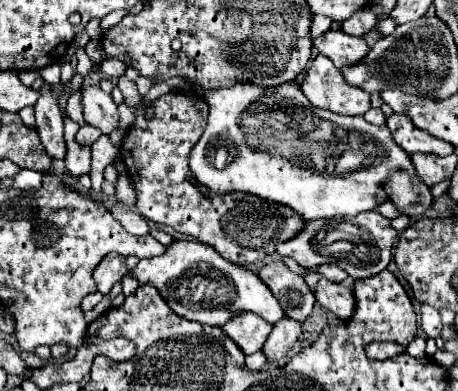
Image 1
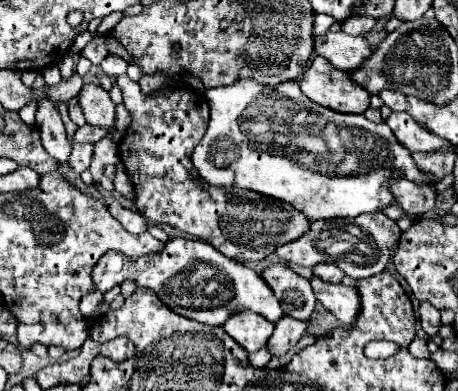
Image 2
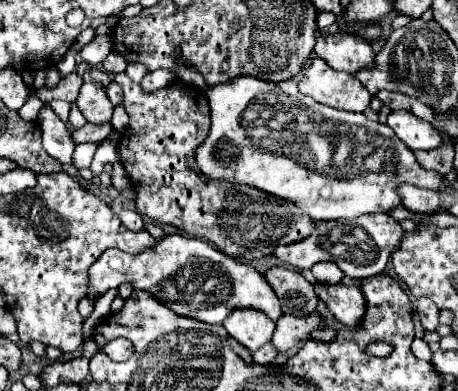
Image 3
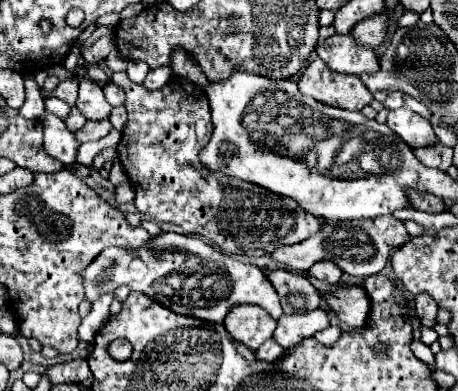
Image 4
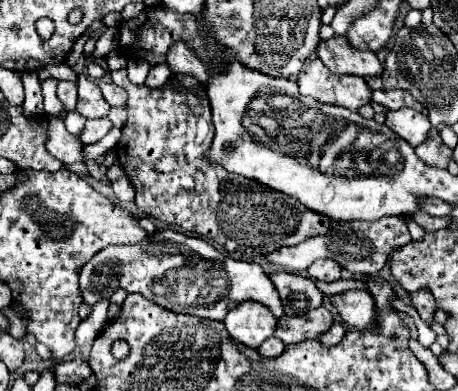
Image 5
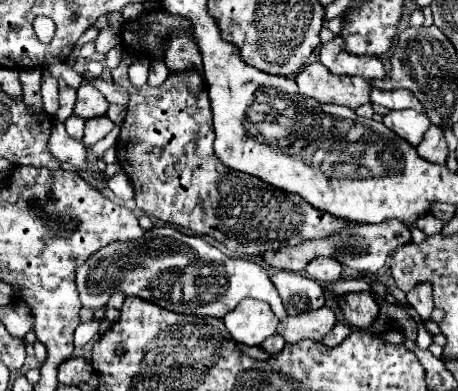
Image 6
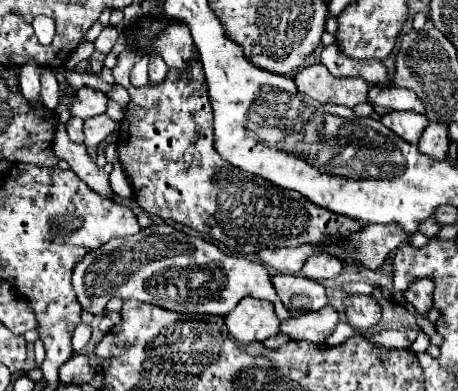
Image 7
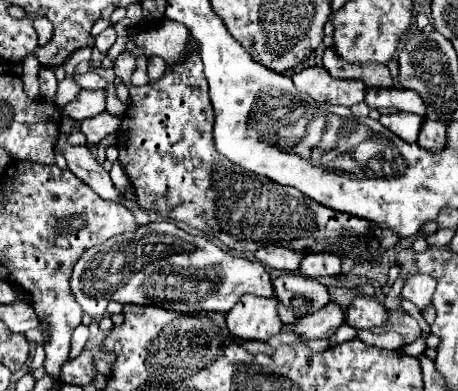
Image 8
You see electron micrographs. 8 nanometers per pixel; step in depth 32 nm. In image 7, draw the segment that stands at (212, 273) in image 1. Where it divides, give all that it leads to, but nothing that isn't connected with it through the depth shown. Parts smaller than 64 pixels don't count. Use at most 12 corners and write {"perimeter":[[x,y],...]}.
{"perimeter":[[170,224],[88,252],[72,284],[226,316],[242,298],[290,316],[260,262]]}

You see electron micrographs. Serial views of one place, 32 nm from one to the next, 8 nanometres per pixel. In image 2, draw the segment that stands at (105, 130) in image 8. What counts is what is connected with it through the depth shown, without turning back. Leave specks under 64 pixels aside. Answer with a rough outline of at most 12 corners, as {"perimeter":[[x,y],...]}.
{"perimeter":[[90,124],[78,128],[76,143],[96,143],[106,136]]}

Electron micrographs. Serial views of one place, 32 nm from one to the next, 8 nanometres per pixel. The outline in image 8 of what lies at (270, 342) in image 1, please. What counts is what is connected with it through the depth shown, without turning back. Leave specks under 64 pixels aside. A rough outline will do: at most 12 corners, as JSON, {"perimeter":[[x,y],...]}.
{"perimeter":[[330,302],[284,328],[300,338],[330,338],[344,310]]}

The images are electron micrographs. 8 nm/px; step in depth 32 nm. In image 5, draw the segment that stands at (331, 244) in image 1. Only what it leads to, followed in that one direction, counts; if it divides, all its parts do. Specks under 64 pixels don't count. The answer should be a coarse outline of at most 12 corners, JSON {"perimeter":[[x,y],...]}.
{"perimeter":[[402,218],[332,224],[268,254],[288,272],[332,258],[374,276],[412,240]]}

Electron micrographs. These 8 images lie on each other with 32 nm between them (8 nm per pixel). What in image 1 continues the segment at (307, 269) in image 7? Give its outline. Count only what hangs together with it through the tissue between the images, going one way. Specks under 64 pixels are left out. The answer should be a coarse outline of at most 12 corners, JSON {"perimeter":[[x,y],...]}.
{"perimeter":[[336,264],[316,268],[330,282],[342,282],[348,274]]}

